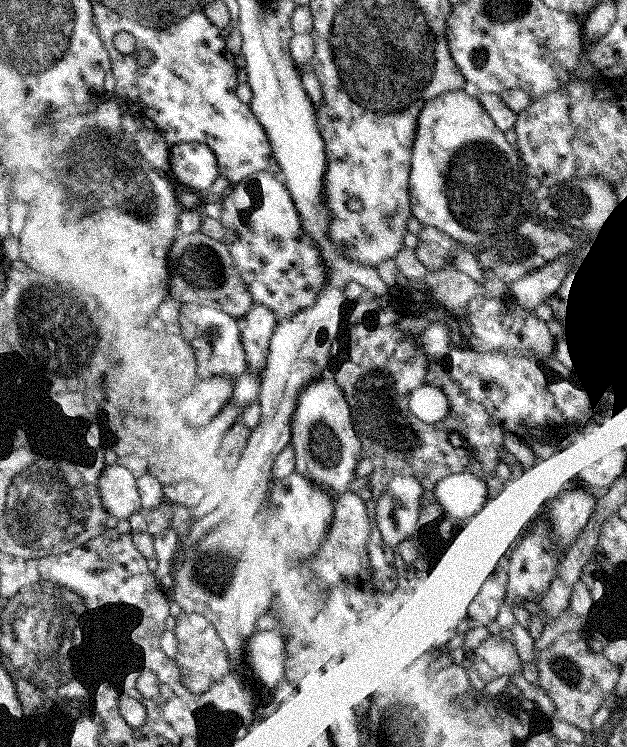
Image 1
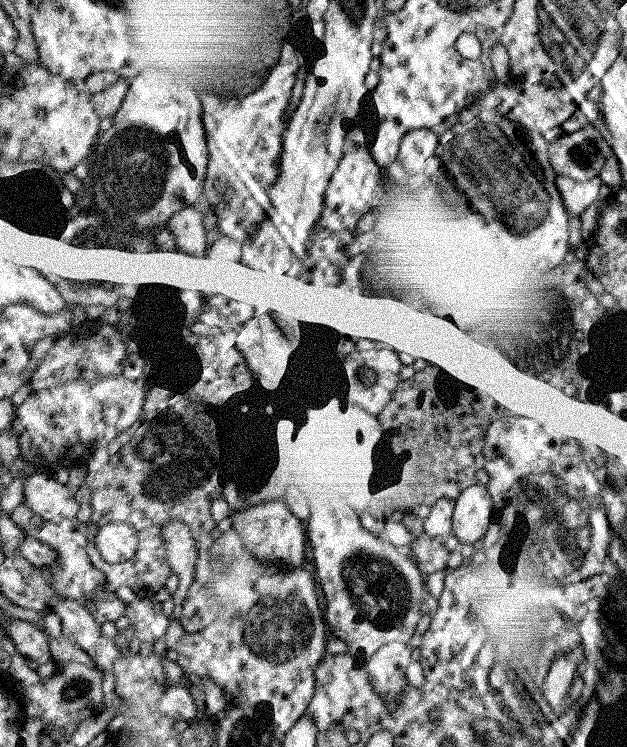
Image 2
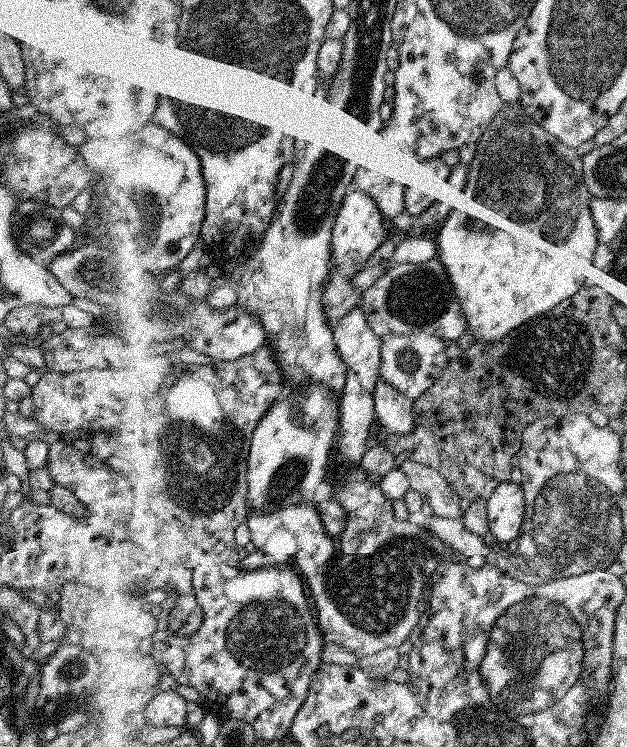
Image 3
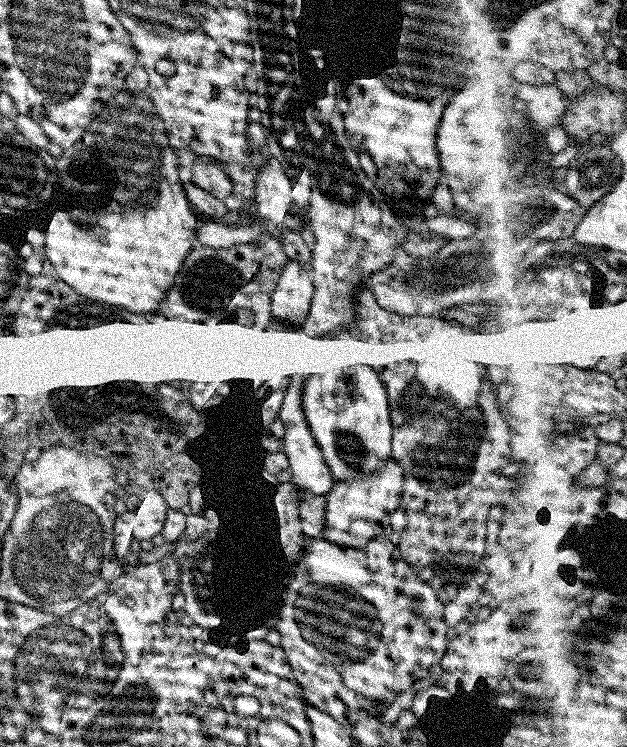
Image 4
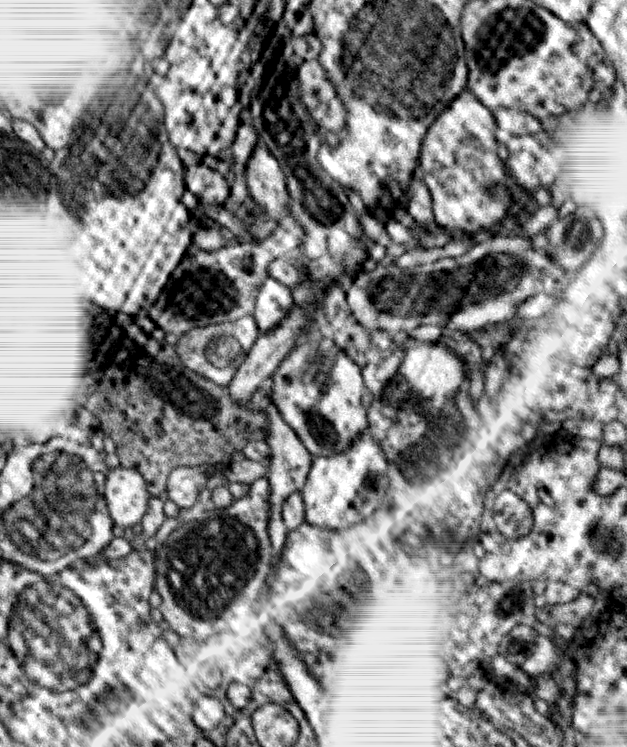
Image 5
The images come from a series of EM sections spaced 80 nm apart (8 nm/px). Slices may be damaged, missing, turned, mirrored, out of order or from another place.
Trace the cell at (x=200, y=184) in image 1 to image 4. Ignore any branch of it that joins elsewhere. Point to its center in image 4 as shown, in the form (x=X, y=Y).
(x=212, y=179)

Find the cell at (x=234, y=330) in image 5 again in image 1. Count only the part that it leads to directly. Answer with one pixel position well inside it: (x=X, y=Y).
(x=215, y=336)

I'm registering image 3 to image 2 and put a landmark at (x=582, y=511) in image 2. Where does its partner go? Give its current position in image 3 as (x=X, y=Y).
(x=612, y=512)

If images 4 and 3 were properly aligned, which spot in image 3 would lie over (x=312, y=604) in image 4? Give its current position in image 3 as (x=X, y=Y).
(x=293, y=620)

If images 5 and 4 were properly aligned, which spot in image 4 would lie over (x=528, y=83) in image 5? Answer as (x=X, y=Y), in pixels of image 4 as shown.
(x=540, y=33)

